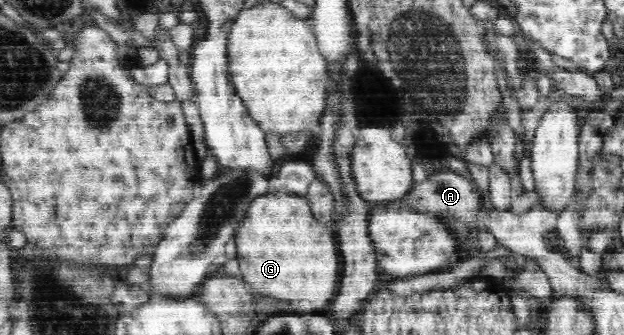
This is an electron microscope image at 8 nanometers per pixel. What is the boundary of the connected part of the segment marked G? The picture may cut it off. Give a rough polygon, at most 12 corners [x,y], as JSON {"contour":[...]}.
{"contour":[[305,196],[256,197],[236,228],[260,295],[328,303],[334,233]]}

